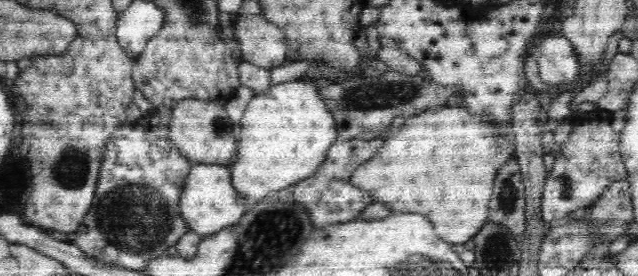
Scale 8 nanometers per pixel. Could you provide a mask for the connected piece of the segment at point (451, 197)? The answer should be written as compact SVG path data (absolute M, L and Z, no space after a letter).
M441 108L439 112L423 112L409 117L405 126L389 140L367 162L358 166L351 175L350 183L371 193L374 202L381 202L391 212L419 212L433 222L435 232L445 242L465 243L487 224L489 200L495 172L507 160L514 157L514 140L497 144L491 128L485 124L489 119L483 116L469 116L465 108Z

